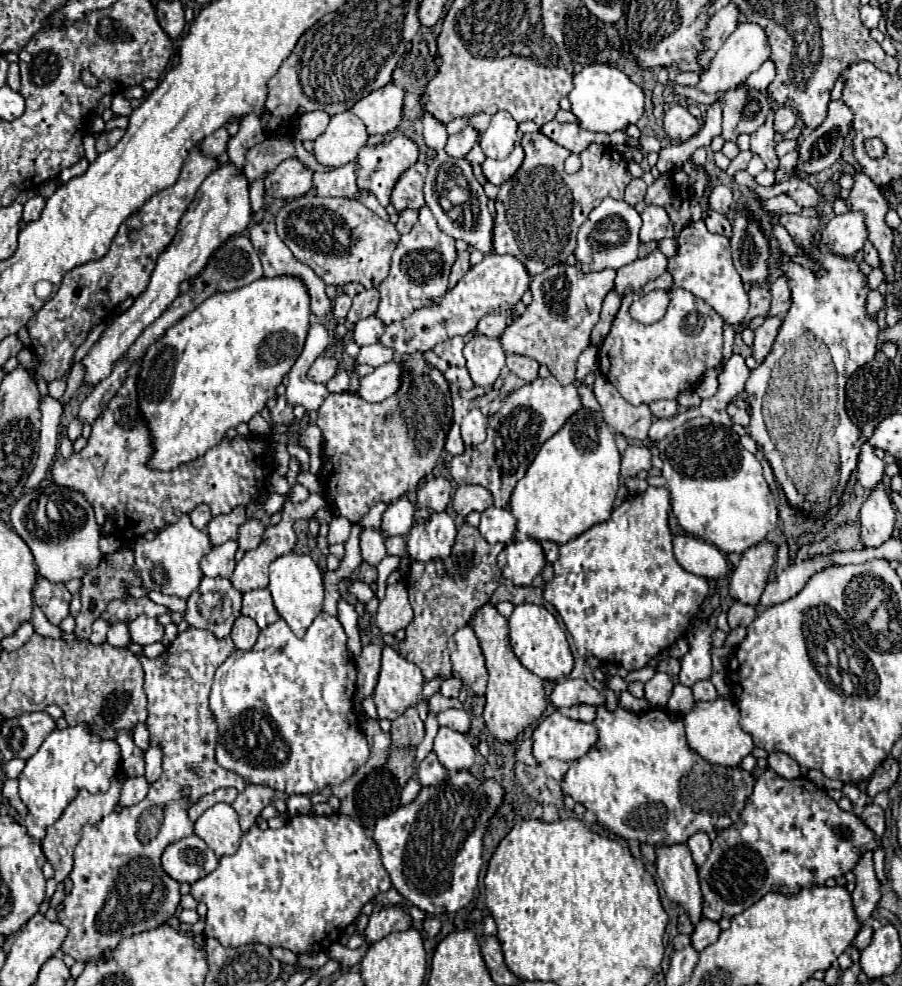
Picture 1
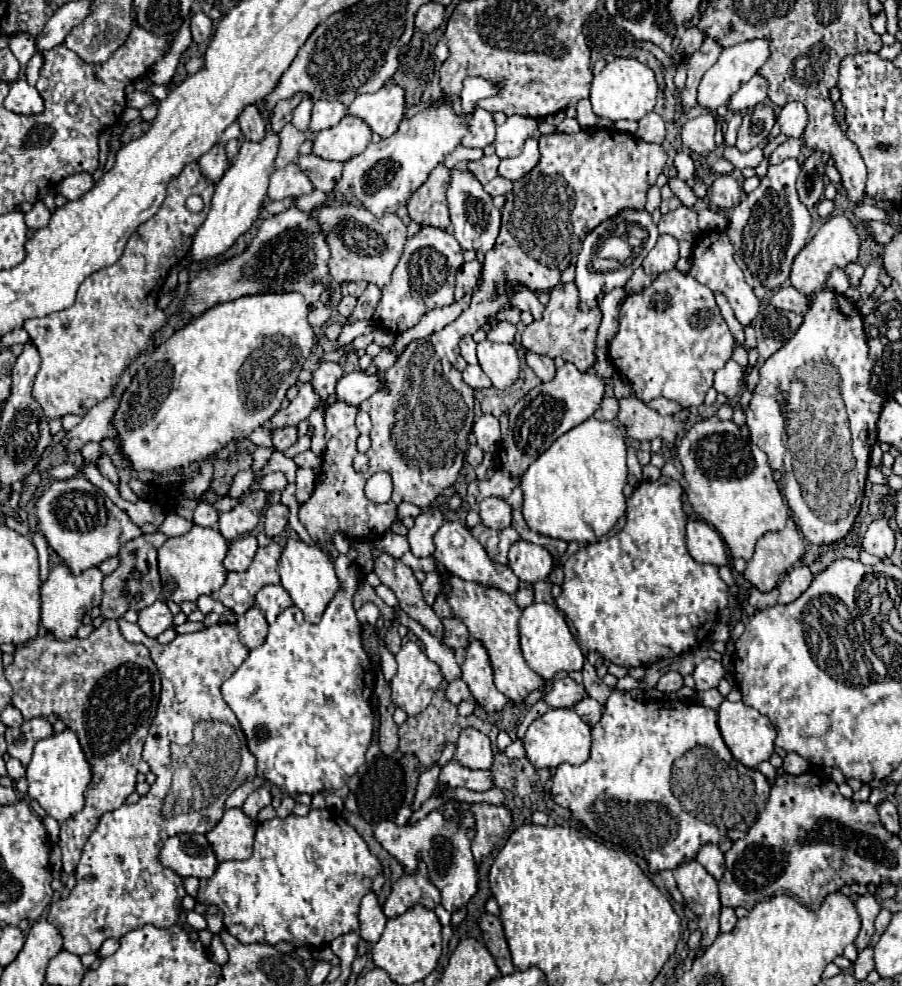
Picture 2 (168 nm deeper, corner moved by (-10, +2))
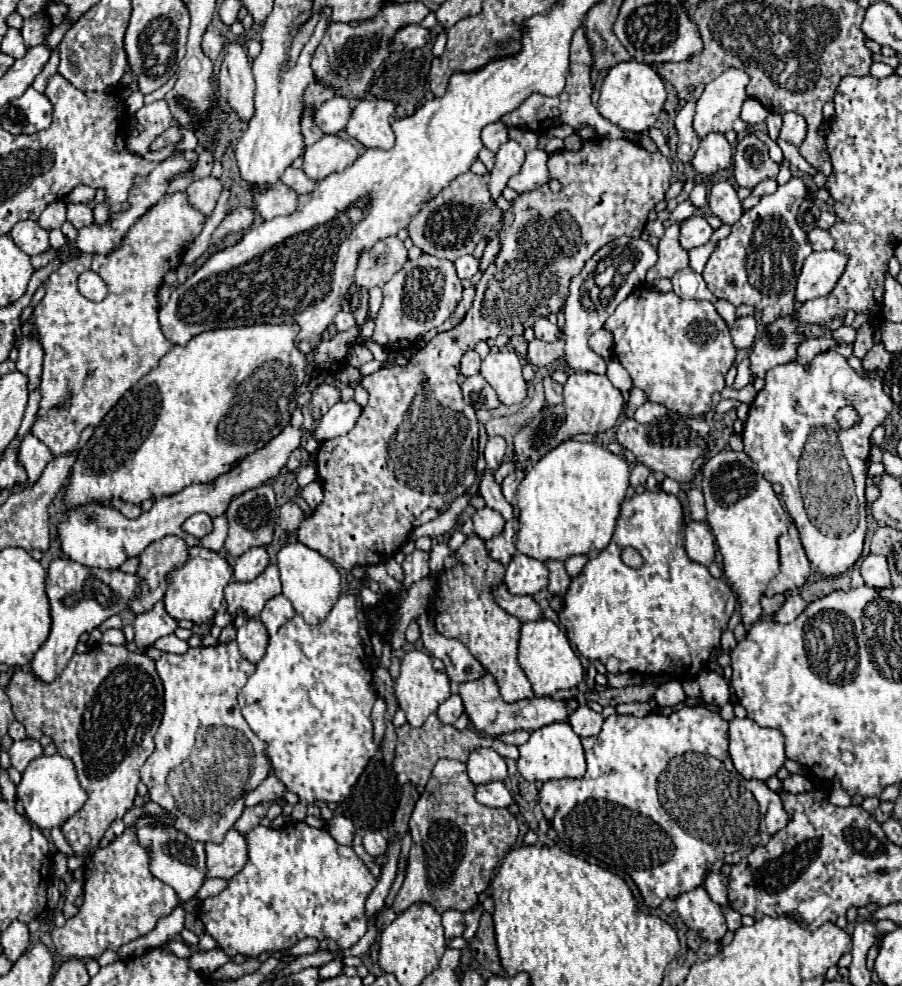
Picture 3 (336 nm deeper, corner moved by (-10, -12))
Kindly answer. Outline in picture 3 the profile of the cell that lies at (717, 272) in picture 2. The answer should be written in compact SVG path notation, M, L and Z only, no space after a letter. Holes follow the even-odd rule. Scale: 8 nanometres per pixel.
M739 316L735 320L735 328L731 330L731 336L733 336L733 344L735 348L751 348L753 346L753 340L755 340L755 334L757 334L757 320L755 316Z

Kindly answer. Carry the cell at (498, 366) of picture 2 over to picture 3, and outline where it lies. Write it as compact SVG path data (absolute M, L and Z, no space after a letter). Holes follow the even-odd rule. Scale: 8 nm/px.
M491 352L481 364L481 376L497 392L501 404L519 404L527 396L527 384L521 376L521 364L515 352Z

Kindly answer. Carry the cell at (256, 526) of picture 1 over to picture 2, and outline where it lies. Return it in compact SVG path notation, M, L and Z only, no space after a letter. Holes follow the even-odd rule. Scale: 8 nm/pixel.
M283 502L269 504L269 508L265 512L265 532L269 536L279 536L285 528L287 520L289 520L289 508Z

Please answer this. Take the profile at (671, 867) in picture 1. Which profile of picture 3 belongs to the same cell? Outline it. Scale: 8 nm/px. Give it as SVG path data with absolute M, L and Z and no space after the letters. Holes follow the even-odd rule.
M703 886L679 894L675 898L675 906L681 920L691 930L699 930L699 936L703 940L719 942L725 936L727 926L725 926L723 908L707 896L707 890Z

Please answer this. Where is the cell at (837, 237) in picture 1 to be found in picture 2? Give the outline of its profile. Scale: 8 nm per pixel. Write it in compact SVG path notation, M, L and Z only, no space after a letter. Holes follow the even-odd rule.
M833 216L815 232L815 236L811 238L811 244L807 242L807 246L797 254L797 258L793 262L793 268L791 268L789 280L799 292L813 294L815 290L825 286L829 274L835 268L843 268L849 262L857 262L859 248L861 248L861 240L855 232L855 224L845 216Z

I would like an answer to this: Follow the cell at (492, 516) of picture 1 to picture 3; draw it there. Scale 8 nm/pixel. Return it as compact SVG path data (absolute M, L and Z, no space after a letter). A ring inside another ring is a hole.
M481 508L473 514L473 524L475 524L475 534L483 540L491 540L503 532L505 520L497 510L491 508Z

